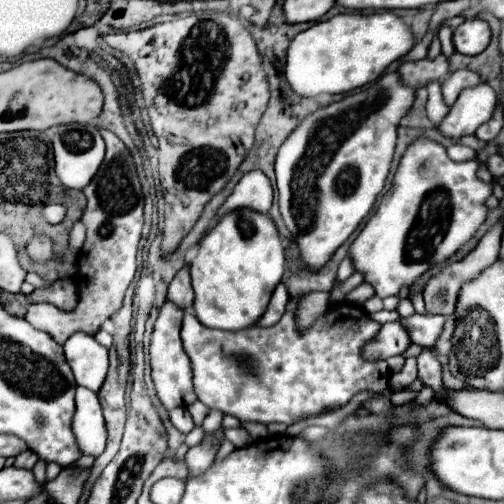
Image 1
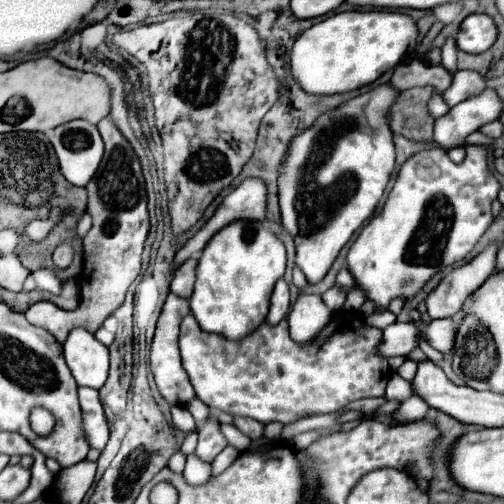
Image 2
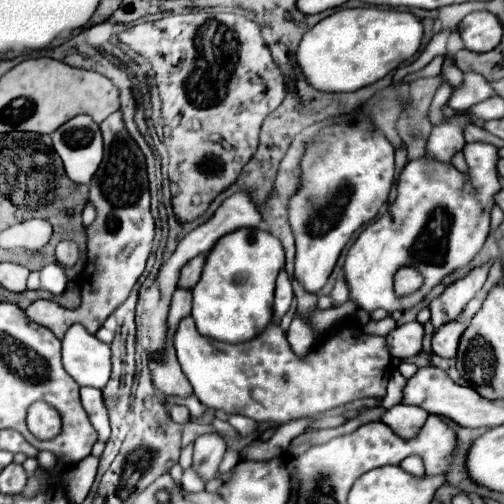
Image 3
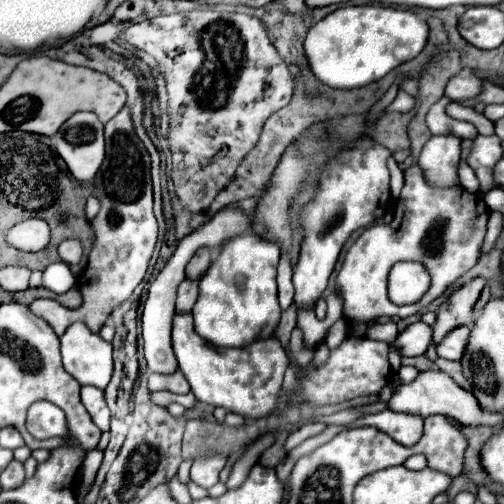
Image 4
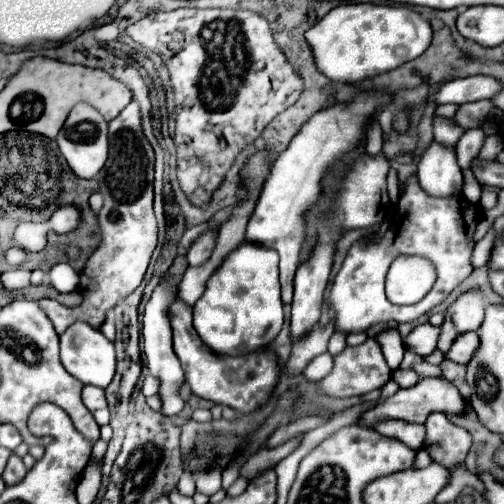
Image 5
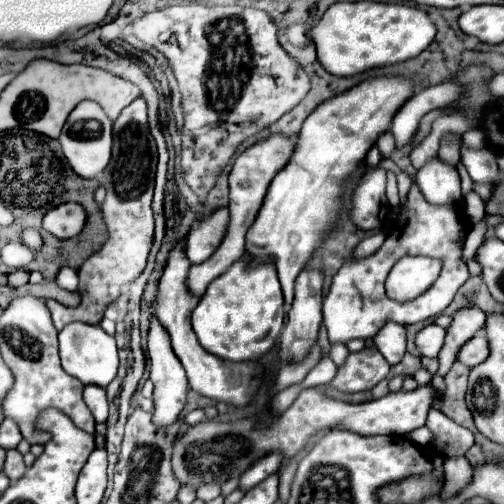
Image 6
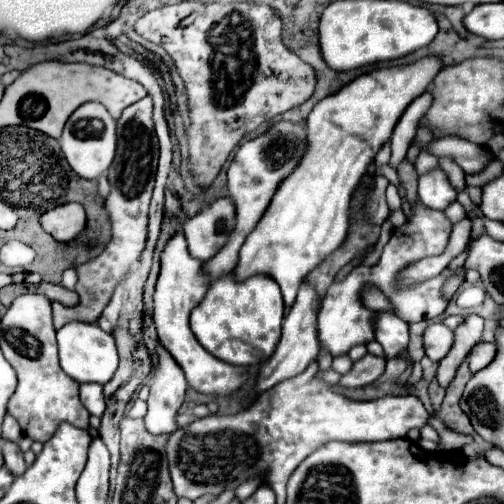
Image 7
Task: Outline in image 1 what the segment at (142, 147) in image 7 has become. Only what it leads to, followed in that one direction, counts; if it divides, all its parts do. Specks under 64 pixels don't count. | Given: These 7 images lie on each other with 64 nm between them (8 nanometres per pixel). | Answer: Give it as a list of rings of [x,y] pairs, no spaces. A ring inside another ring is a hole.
[[[102,128],[100,134],[106,142],[106,158],[92,182],[84,188],[88,206],[82,222],[88,228],[88,234],[80,252],[80,270],[76,276],[80,302],[72,312],[64,312],[52,304],[32,304],[24,316],[34,328],[52,334],[58,344],[64,344],[68,336],[78,330],[96,334],[102,322],[120,310],[124,292],[136,274],[136,252],[144,226],[144,196],[140,180],[126,144],[110,130]]]

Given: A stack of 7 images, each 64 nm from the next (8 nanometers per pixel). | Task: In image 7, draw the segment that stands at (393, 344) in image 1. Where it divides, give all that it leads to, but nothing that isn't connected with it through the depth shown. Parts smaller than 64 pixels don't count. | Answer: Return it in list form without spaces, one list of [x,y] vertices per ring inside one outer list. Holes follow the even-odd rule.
[[[432,324],[424,332],[424,350],[432,362],[442,360],[454,344],[454,332],[444,324]]]

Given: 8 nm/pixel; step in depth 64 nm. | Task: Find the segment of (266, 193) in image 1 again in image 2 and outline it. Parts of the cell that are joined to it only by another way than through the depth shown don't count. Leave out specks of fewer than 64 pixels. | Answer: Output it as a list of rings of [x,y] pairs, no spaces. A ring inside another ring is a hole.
[[[256,178],[244,180],[236,190],[232,190],[224,202],[216,208],[214,216],[176,252],[174,270],[194,252],[204,250],[208,240],[220,232],[224,226],[236,220],[264,220],[266,214],[266,184]]]

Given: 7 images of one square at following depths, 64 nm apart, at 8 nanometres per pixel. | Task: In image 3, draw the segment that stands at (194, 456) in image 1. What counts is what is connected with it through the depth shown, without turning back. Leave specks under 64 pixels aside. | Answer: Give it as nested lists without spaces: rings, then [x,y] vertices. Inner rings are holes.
[[[188,468],[188,470],[184,472],[184,476],[182,476],[182,486],[184,486],[186,492],[202,492],[202,490],[204,490],[204,482],[200,480],[200,476],[198,476],[192,468]]]

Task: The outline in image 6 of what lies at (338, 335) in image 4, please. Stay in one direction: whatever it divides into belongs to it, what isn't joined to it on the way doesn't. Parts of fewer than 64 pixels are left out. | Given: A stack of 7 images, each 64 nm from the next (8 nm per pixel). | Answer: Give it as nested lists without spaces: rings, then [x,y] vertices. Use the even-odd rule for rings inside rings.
[[[332,344],[330,348],[330,358],[334,361],[337,367],[344,364],[349,354],[348,348],[344,344]]]

